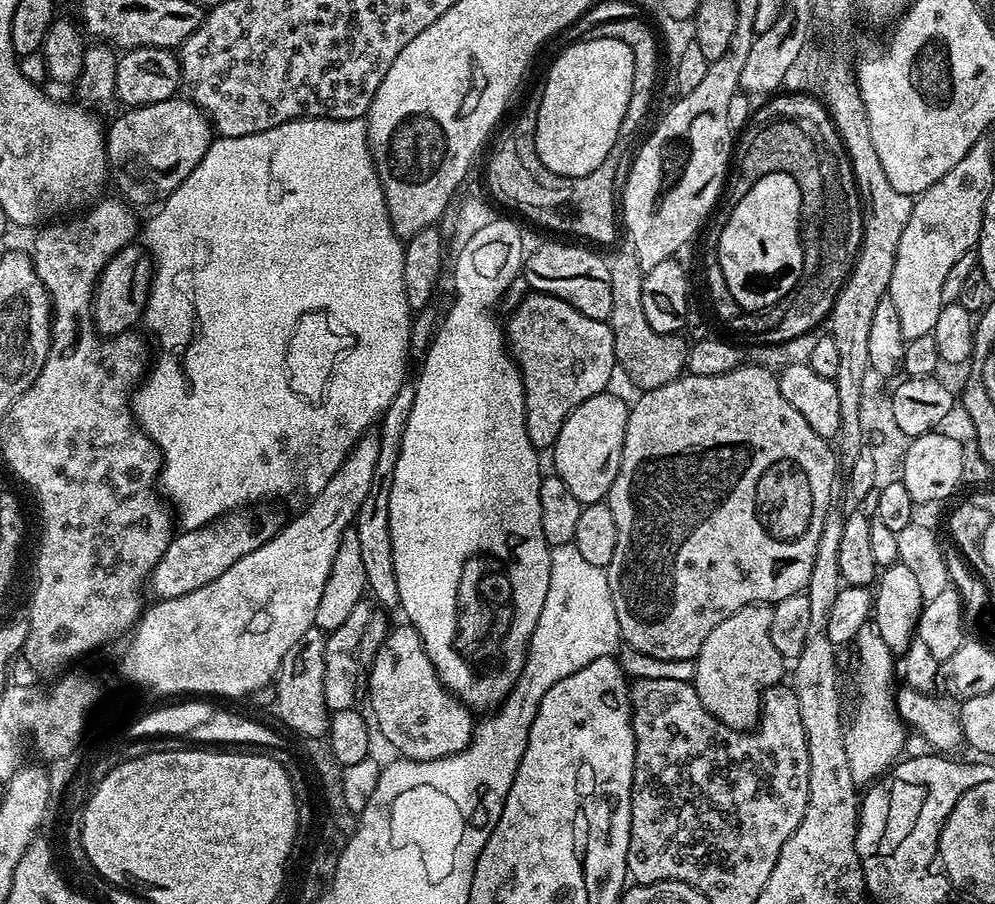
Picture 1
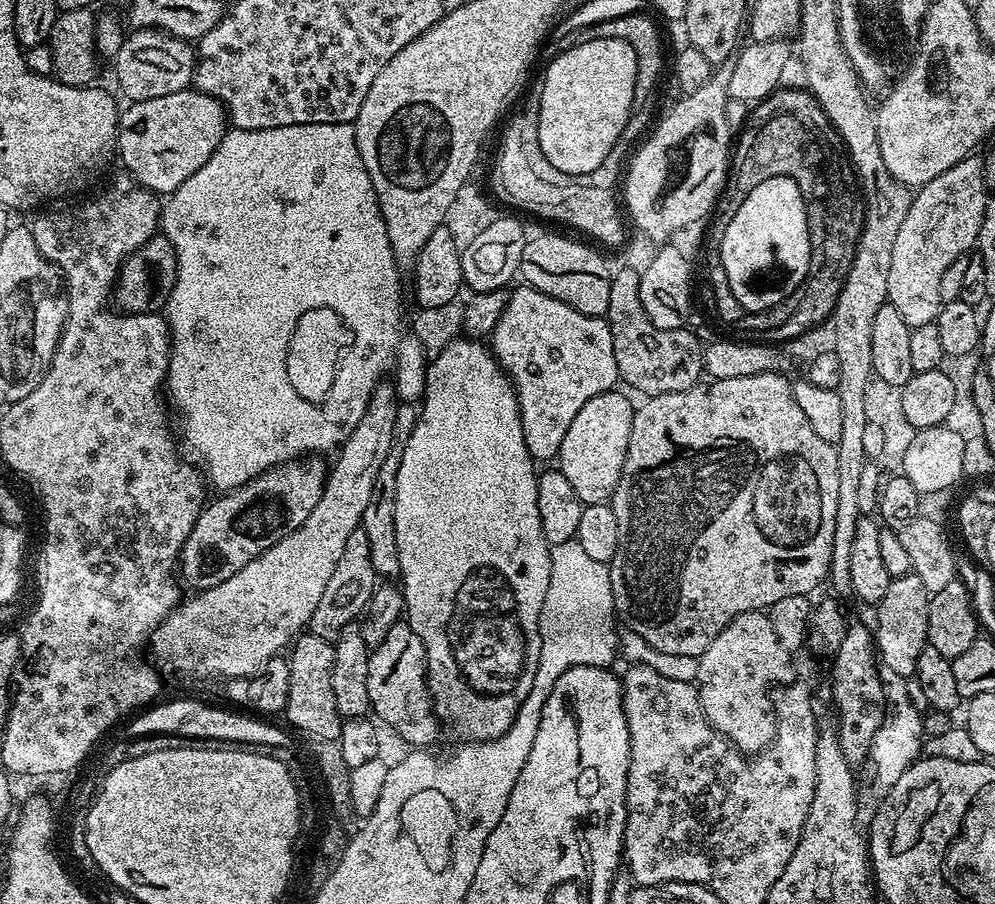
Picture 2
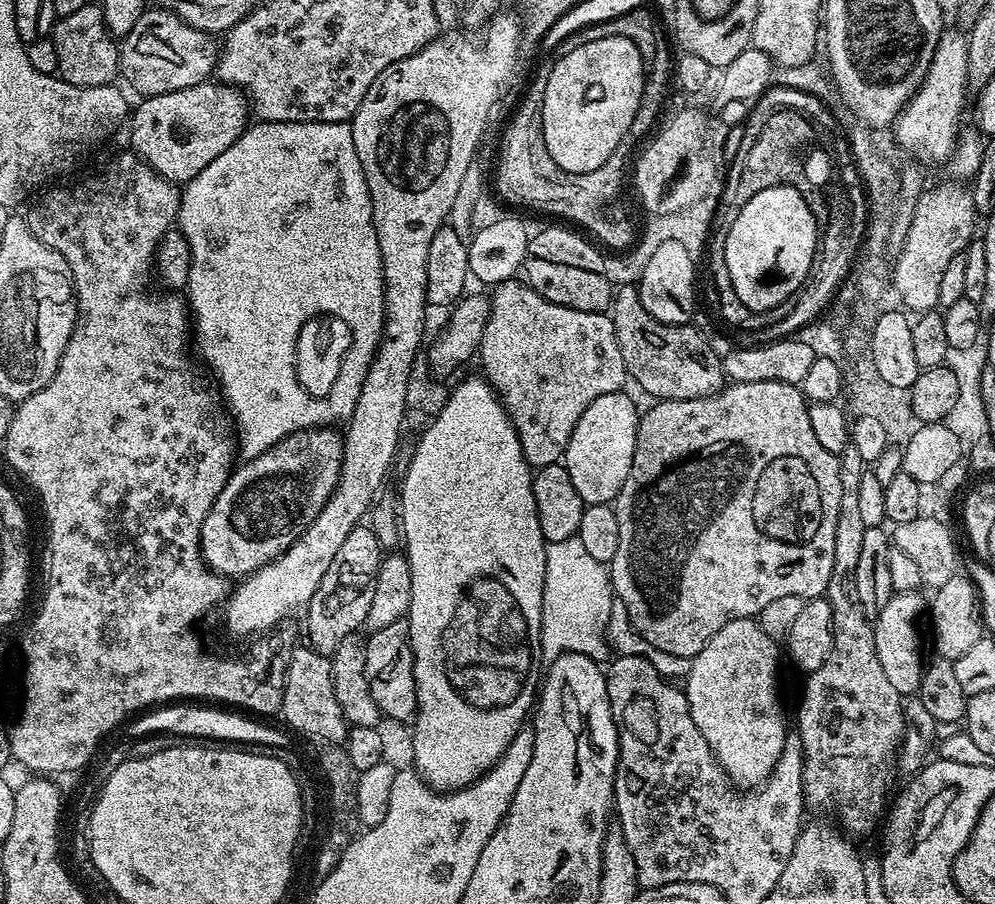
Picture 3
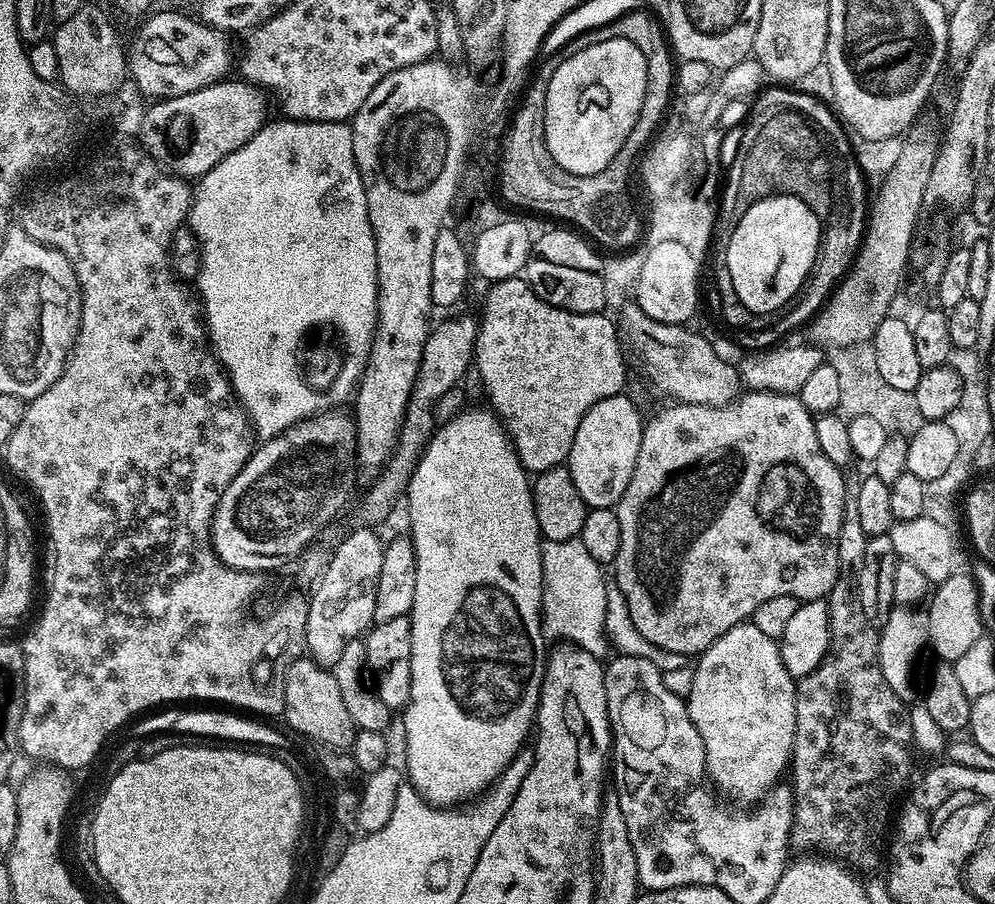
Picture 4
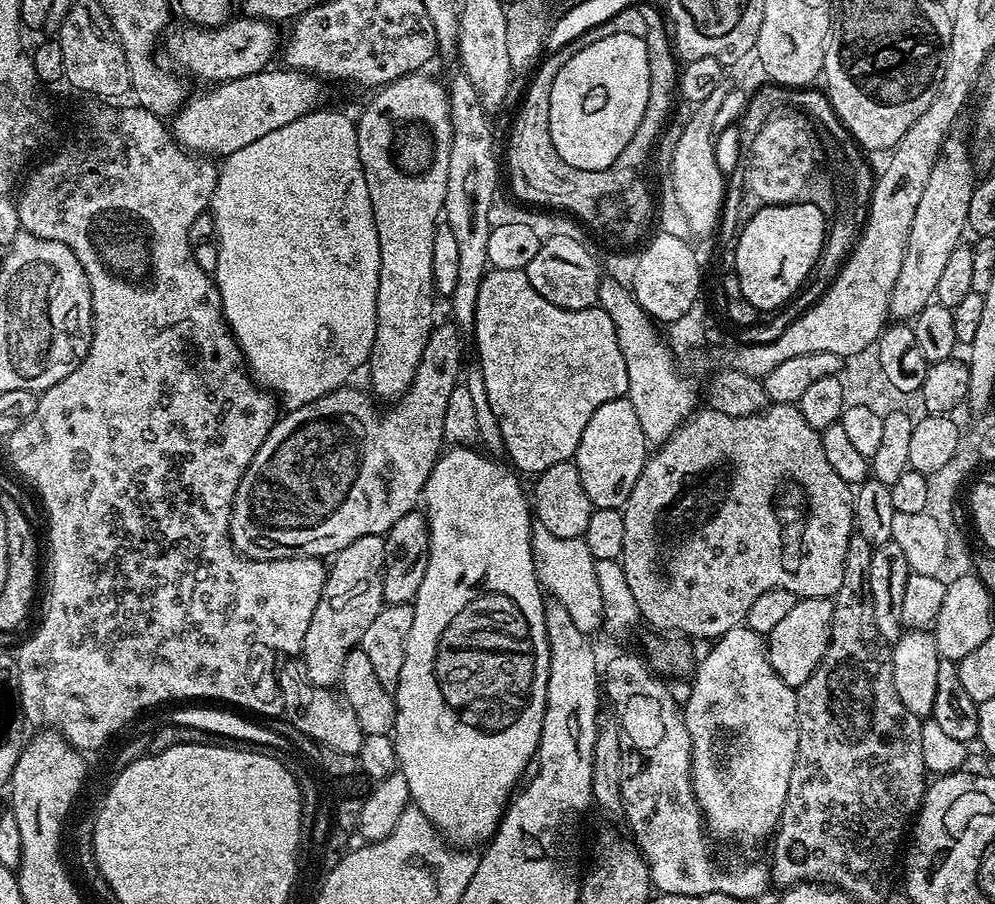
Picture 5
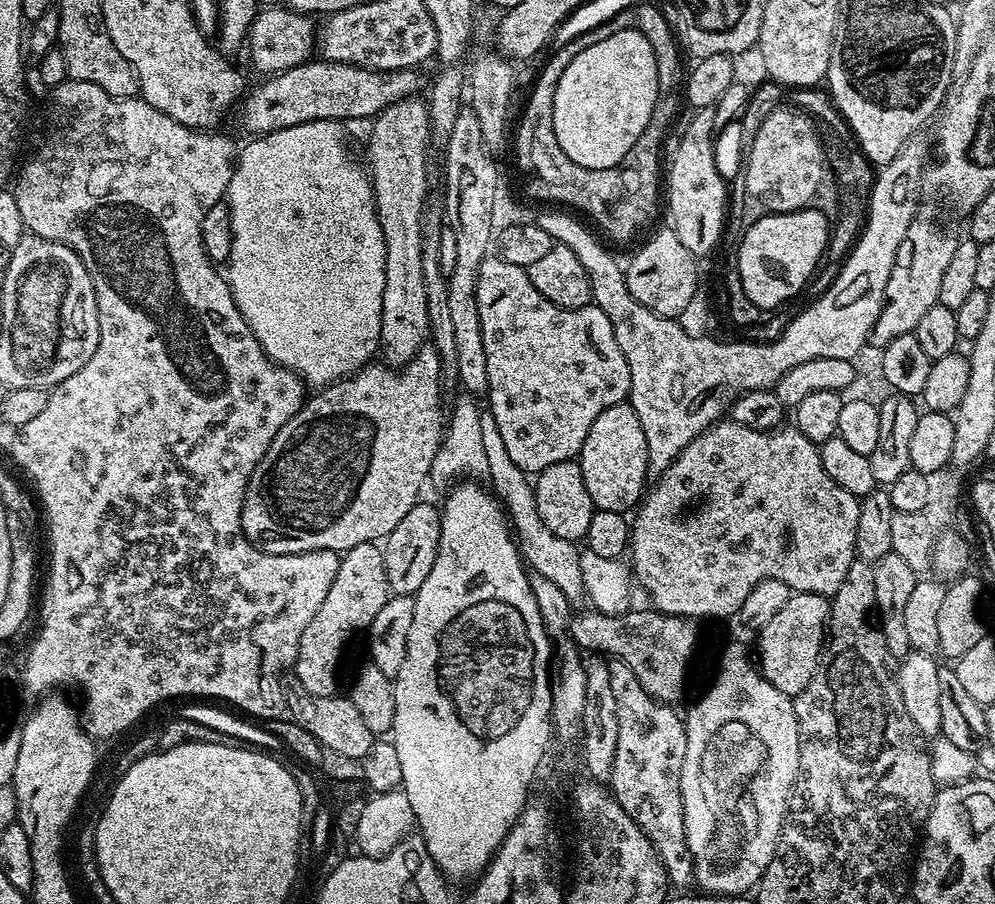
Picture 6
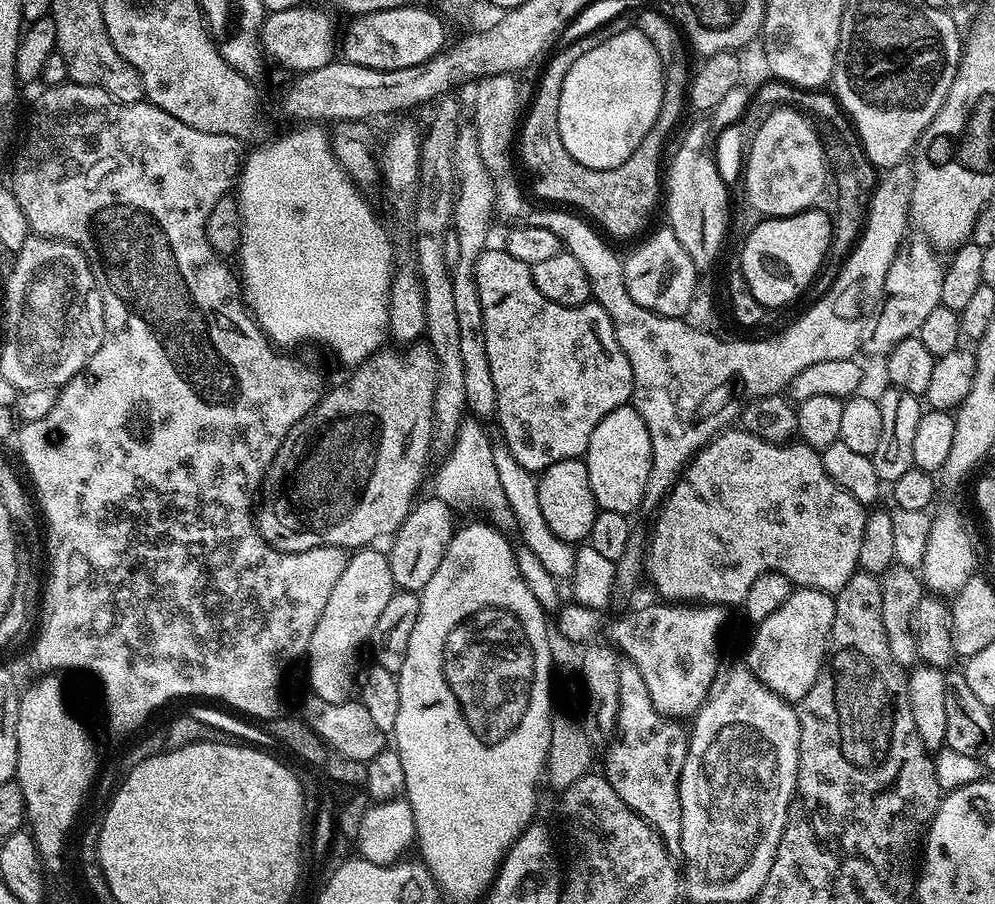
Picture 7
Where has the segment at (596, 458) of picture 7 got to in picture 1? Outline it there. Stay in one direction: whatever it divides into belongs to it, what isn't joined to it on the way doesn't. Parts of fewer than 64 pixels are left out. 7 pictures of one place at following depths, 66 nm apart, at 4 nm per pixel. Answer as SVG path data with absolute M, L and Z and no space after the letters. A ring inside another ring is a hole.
M608 390L600 392L575 408L570 418L566 418L562 430L558 430L556 443L550 449L555 475L566 482L566 487L573 492L574 498L578 498L581 506L601 503L614 486L614 478L620 469L630 404L627 399L624 401L610 393Z

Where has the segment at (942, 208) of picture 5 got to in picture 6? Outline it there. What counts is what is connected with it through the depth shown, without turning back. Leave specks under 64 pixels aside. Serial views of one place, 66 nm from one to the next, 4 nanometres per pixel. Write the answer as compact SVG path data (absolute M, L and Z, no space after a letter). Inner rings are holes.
M923 214L913 216L910 227L906 230L906 238L902 238L902 246L898 246L894 270L890 270L890 282L886 282L884 309L880 311L878 322L874 322L872 327L871 347L883 349L894 338L915 332L919 320L926 315L926 310L940 303L938 290L942 287L946 265L949 264L957 243L957 237L943 232L934 217Z

